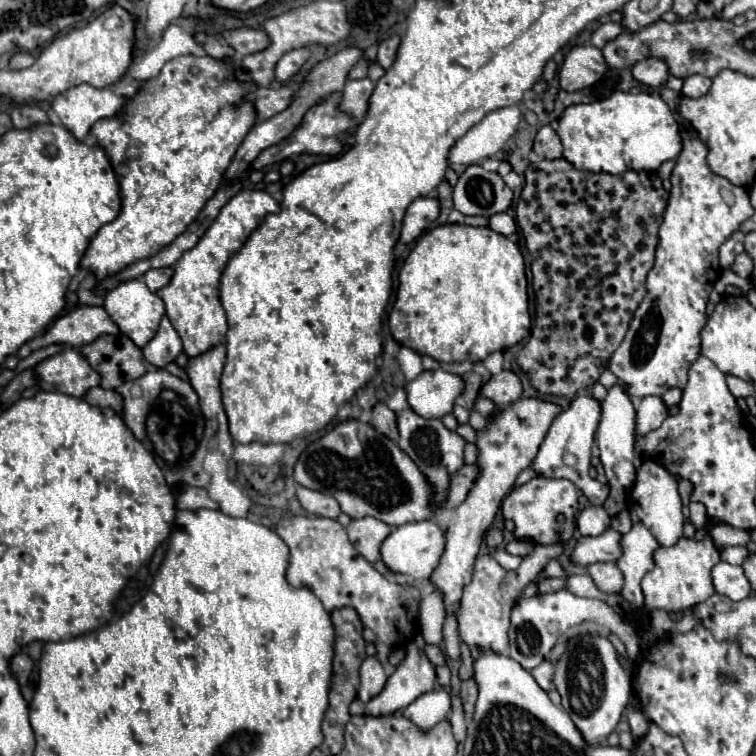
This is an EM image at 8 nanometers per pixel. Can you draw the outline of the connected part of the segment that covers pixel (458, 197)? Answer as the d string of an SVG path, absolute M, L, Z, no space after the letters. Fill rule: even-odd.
M472 164L454 186L454 208L464 216L494 216L506 212L512 204L512 190L496 172L486 172Z

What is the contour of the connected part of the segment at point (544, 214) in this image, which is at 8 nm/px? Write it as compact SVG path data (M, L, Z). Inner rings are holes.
M558 158L558 160L536 160L526 168L524 174L524 188L516 206L516 218L518 218L518 226L524 234L526 240L526 248L532 254L532 288L536 294L534 300L534 328L532 328L532 336L530 340L524 344L524 348L518 354L518 364L524 370L524 374L528 376L528 380L532 382L532 386L542 392L542 394L556 394L556 396L568 396L574 398L576 392L580 388L592 386L600 374L606 370L608 366L608 358L612 356L612 352L620 346L620 340L626 336L628 324L634 316L634 310L638 308L638 304L642 302L644 294L646 294L646 276L652 270L654 264L654 254L656 254L656 246L658 246L658 228L662 224L662 214L666 210L668 204L668 192L662 186L662 180L656 172L646 172L646 170L628 170L620 176L612 176L612 174L592 174L592 172L584 172L584 170L576 170L572 168L572 164L568 164L568 160Z

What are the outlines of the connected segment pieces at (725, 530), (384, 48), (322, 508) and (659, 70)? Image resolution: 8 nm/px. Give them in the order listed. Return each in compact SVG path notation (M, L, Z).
M708 524L710 534L714 538L716 548L724 546L746 546L750 542L750 534L746 530L734 528L730 524Z
M392 34L390 38L382 40L380 46L378 46L378 58L376 62L382 66L382 68L390 68L392 62L396 60L396 52L398 52L398 46L400 46L400 36L398 34Z
M298 486L296 498L302 504L302 508L310 514L324 516L324 518L338 518L338 514L340 514L340 504L332 496L326 496L322 492Z
M646 58L646 60L638 62L638 64L634 64L632 76L640 84L656 88L656 86L666 84L670 72L668 72L668 66L666 66L664 60L660 60L660 58Z

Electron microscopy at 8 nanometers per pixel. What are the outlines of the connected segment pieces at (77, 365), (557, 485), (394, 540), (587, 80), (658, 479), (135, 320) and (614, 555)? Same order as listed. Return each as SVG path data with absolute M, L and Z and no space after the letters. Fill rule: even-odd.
M64 348L56 356L46 358L36 366L40 388L82 398L90 388L100 384L100 374L90 368L78 348Z
M532 478L520 488L514 488L502 500L502 514L504 518L514 522L514 536L518 540L530 540L532 544L554 544L554 542L568 542L576 530L576 516L578 516L578 490L570 480L554 480L554 478ZM564 514L566 522L558 524L556 516Z
M422 520L412 524L402 524L392 530L392 534L382 544L382 562L394 570L406 574L408 570L418 570L416 580L430 578L434 568L438 566L438 560L444 552L444 530L436 520Z
M574 46L566 54L564 64L558 72L560 86L566 92L588 88L594 82L598 82L606 70L608 70L608 64L602 56L602 50L594 46Z
M646 460L636 474L634 488L630 492L630 510L636 512L640 522L654 534L662 546L674 546L684 532L682 500L678 494L678 480L660 464Z
M126 280L106 294L104 310L118 324L122 334L132 338L134 344L142 348L144 344L148 344L148 340L152 340L156 328L160 326L160 320L164 316L164 302L154 292L150 292L142 280Z
M608 528L604 534L600 536L584 536L578 544L576 550L572 554L572 560L576 564L588 566L588 564L596 564L596 562L614 562L622 556L622 548L620 548L620 538L622 534L616 532L614 528Z

